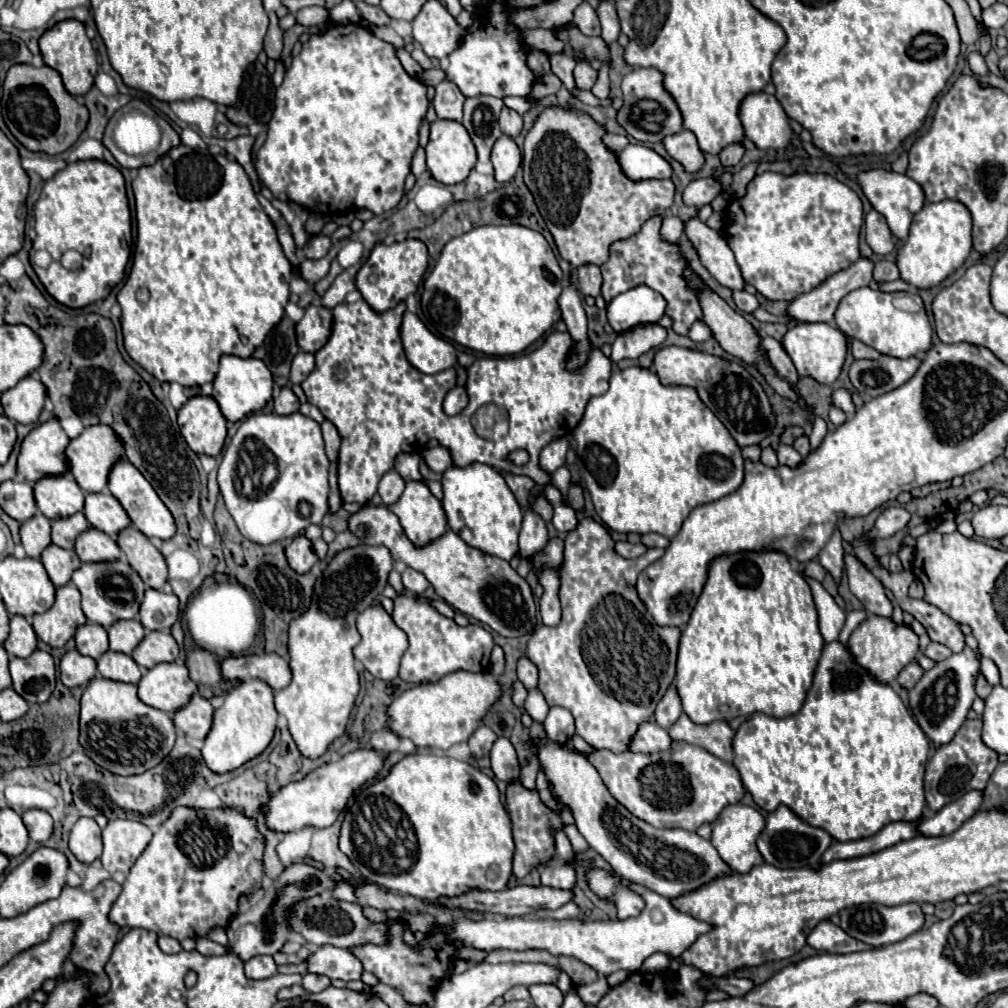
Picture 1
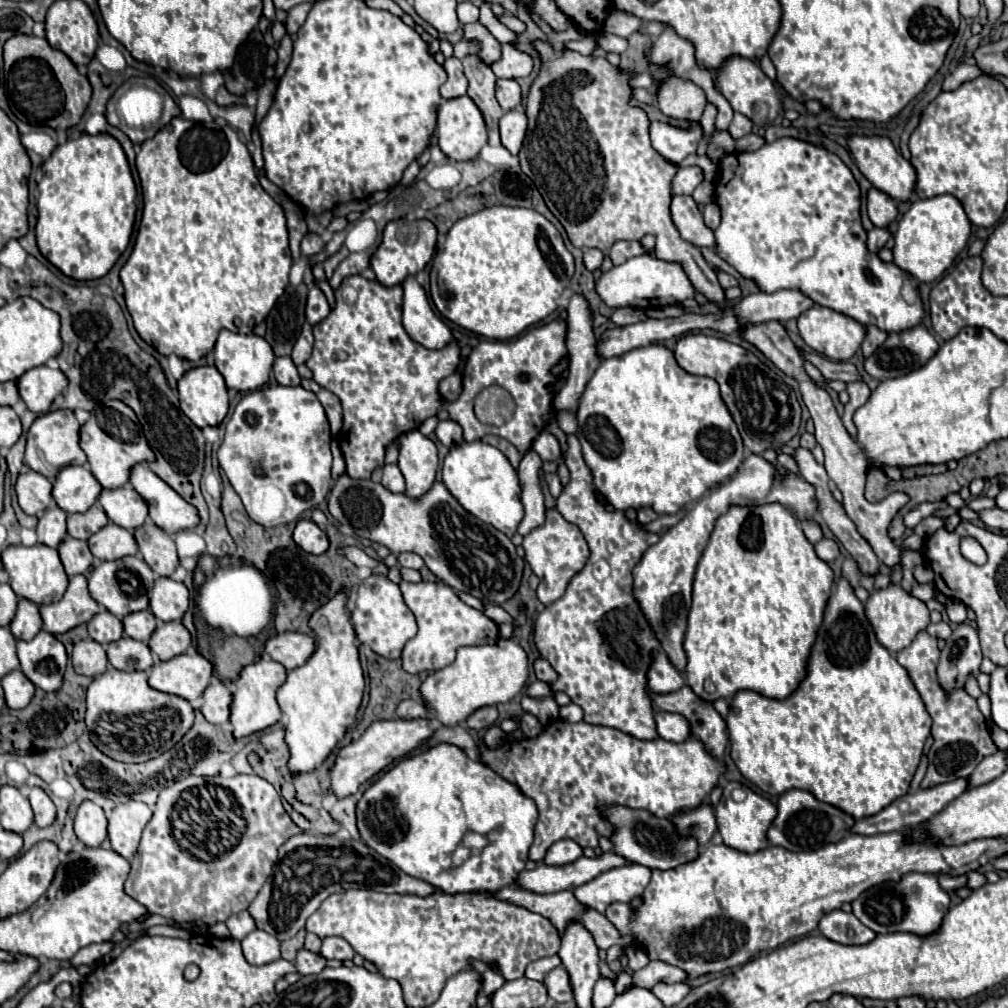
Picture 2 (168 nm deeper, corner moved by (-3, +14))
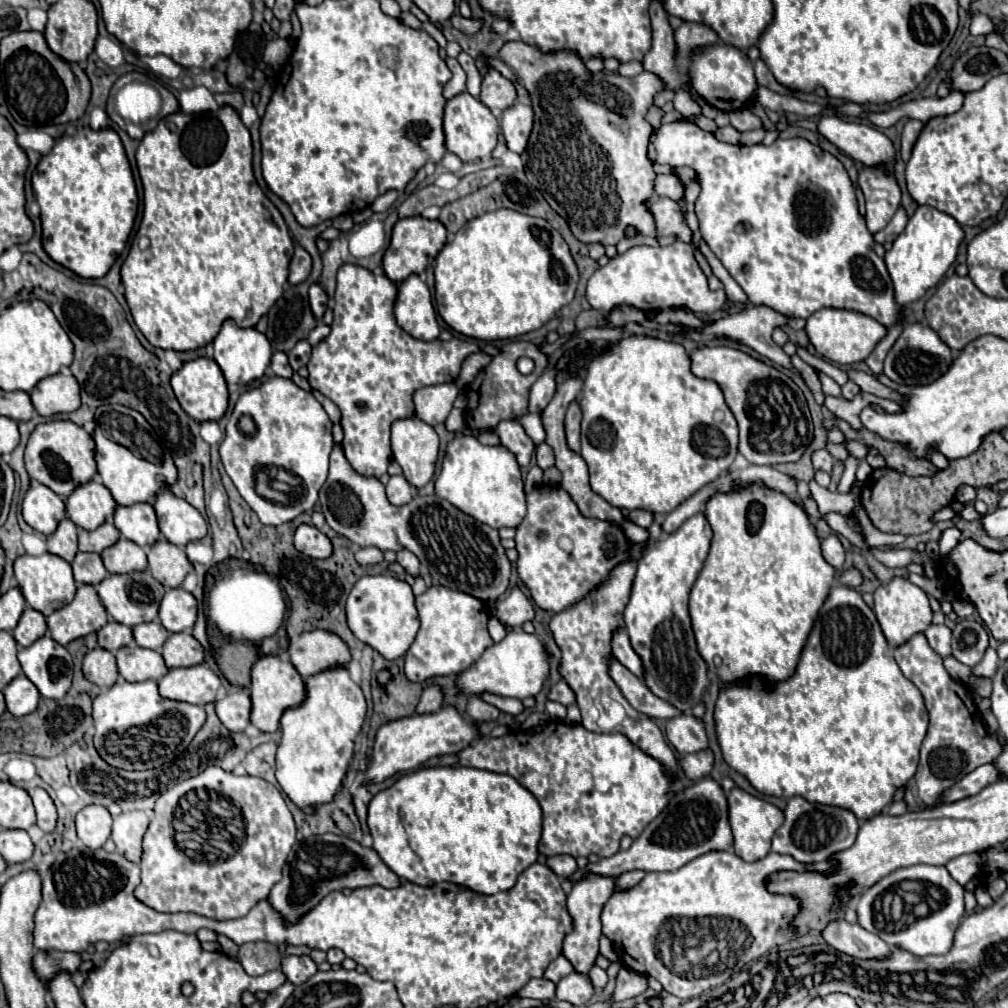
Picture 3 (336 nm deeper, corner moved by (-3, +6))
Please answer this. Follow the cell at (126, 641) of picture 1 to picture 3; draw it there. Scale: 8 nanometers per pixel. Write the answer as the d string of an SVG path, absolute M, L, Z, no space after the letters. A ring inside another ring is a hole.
M151 621L151 623L141 623L137 627L133 627L133 637L137 641L137 645L153 649L153 651L161 651L163 643L167 641L171 633L167 629L163 629L161 623Z

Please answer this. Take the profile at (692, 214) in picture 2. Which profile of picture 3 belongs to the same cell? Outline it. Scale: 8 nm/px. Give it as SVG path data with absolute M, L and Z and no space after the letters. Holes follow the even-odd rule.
M653 195L645 201L647 209L655 217L655 227L659 235L677 235L681 241L691 243L691 229L687 227L679 205L667 197Z

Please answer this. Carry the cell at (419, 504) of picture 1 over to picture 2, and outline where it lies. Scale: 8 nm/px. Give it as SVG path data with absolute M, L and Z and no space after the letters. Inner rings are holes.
M409 431L399 437L399 469L407 483L407 495L411 499L423 497L437 475L437 447L431 439L419 431Z

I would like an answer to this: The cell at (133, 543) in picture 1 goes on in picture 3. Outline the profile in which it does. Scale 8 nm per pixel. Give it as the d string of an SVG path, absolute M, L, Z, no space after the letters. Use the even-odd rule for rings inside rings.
M161 537L155 545L147 549L149 571L163 587L179 587L187 573L193 571L191 561L185 555L185 549L169 543Z

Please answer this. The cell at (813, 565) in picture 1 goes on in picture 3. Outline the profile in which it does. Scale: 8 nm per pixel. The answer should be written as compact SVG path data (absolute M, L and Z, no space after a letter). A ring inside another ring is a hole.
M829 535L821 541L821 549L823 549L823 557L829 565L833 565L835 569L843 569L843 561L845 561L845 549L839 543L837 535Z

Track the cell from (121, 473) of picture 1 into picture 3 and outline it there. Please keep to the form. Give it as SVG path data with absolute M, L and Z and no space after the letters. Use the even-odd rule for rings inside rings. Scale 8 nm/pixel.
M167 487L157 495L153 507L159 517L161 535L169 543L185 547L187 543L207 535L207 523L201 513L187 501L175 497Z

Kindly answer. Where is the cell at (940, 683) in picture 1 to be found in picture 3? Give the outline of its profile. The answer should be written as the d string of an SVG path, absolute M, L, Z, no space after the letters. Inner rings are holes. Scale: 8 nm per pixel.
M961 619L953 629L953 657L969 667L975 667L989 647L989 631L981 621Z

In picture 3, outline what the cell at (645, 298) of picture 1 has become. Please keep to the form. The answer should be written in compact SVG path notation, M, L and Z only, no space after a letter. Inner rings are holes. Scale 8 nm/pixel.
M675 241L667 247L635 245L625 253L617 253L613 259L609 259L591 275L587 283L587 301L601 313L609 313L613 307L625 303L635 305L641 311L687 305L693 313L715 313L723 307L725 299L725 291L709 289L707 277L695 260L691 245L683 241Z

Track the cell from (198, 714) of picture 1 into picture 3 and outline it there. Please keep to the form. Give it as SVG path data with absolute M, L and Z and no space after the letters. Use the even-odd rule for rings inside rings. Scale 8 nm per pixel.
M243 691L239 693L229 693L223 699L219 699L217 703L217 715L221 719L221 723L229 729L229 731L245 731L251 721L251 697Z

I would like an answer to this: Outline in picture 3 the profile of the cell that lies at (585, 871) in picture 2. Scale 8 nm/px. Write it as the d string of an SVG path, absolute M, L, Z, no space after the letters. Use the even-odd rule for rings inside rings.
M703 777L695 781L693 785L677 791L663 813L655 817L645 831L633 841L633 845L627 851L617 851L613 857L601 859L599 863L589 863L585 869L579 869L571 881L577 881L583 877L585 871L601 873L619 877L625 871L641 869L641 871L677 871L691 859L709 853L709 851L727 851L731 847L731 825L727 817L727 797L721 789L721 785L713 777Z

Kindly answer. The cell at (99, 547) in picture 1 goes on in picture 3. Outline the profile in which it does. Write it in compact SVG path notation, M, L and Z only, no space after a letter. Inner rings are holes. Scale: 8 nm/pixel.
M121 537L115 545L107 547L101 553L101 559L109 573L133 573L147 569L145 549L125 537Z

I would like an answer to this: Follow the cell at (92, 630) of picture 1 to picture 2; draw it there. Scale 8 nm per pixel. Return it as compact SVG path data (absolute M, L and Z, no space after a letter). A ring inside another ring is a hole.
M101 609L89 623L87 623L87 631L89 631L89 637L95 639L97 643L101 645L107 645L107 643L113 643L117 639L121 639L123 635L123 625L121 621L111 615L107 609Z

